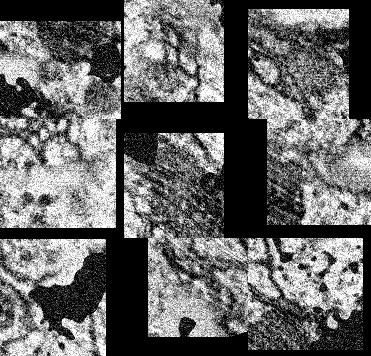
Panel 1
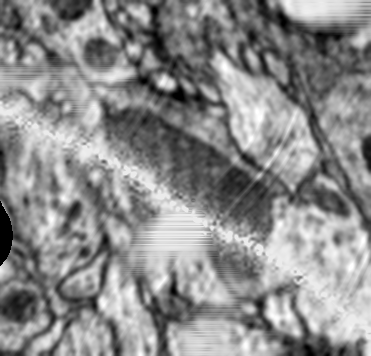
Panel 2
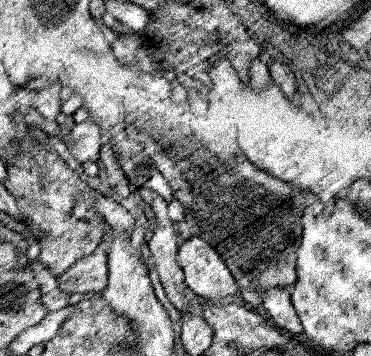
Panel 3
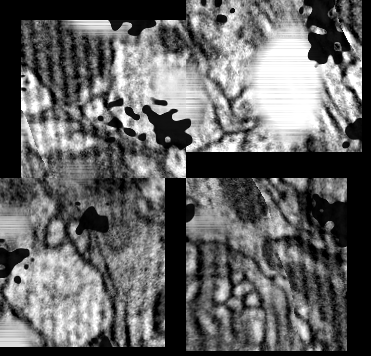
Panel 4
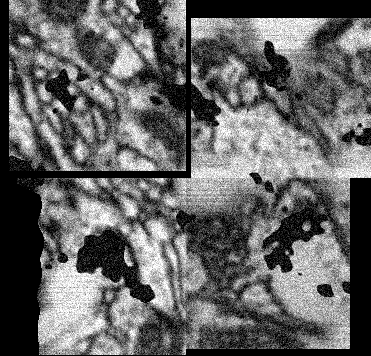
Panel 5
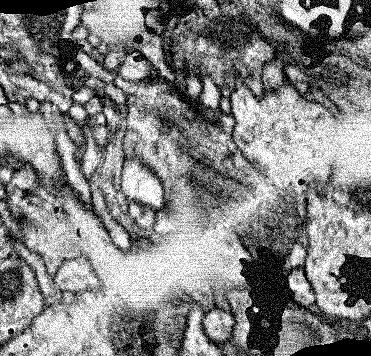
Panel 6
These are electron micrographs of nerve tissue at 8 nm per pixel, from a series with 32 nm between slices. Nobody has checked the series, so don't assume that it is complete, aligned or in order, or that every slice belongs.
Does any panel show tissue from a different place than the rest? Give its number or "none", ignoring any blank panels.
none

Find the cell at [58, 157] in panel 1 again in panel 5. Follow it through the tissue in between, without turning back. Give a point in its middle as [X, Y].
[83, 122]

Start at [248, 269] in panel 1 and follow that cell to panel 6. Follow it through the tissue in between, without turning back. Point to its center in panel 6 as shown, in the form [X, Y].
[300, 289]

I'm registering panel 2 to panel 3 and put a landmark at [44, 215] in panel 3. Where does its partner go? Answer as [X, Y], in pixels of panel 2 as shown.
[36, 231]

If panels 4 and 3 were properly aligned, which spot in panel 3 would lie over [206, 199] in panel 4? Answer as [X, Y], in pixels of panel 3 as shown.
[10, 5]

